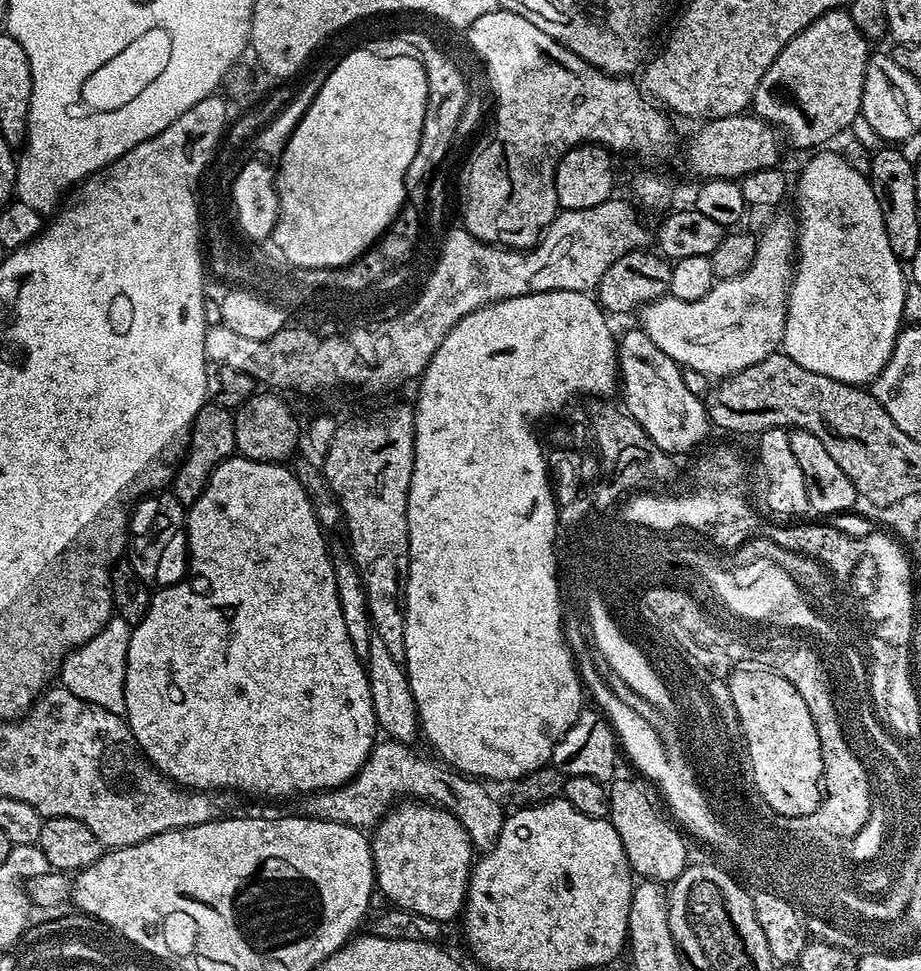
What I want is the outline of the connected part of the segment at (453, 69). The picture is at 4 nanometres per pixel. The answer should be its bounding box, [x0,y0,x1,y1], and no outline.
[404,31,469,206]

